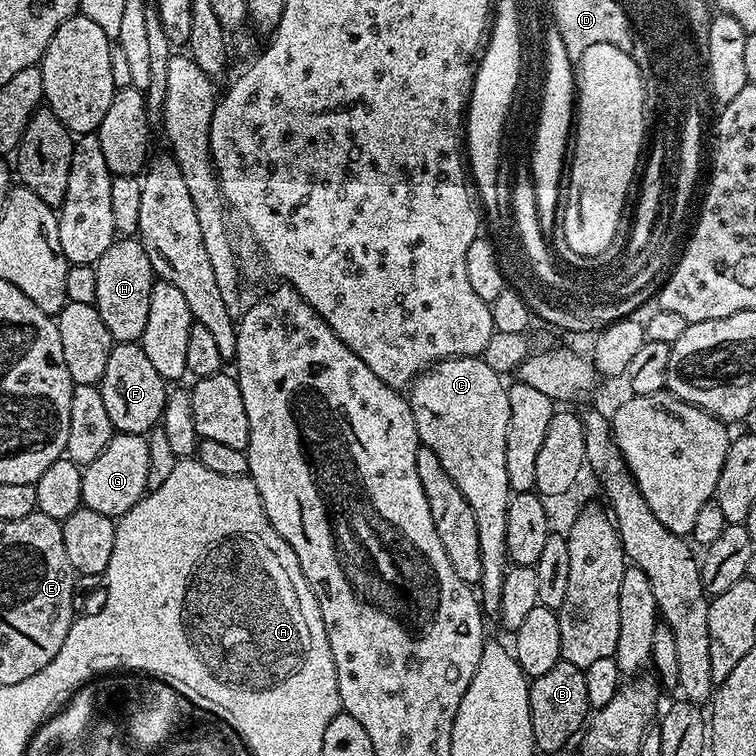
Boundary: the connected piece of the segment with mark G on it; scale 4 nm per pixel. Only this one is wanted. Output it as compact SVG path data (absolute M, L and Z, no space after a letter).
M116 432L112 441L94 458L94 462L82 468L83 507L98 510L98 514L106 514L119 518L149 491L148 475L152 472L152 452L148 449L144 436L135 436L129 432Z

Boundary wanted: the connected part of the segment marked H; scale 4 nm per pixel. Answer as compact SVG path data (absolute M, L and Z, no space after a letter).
M118 238L98 258L94 265L98 274L98 294L96 309L102 314L102 322L106 322L106 330L110 330L113 341L131 344L139 341L142 330L146 330L146 317L150 315L150 290L154 283L154 273L150 266L150 258L146 258L146 250L139 239Z

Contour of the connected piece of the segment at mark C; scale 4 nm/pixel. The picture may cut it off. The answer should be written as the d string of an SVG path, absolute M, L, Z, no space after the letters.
M450 356L421 372L410 385L414 426L418 430L421 445L438 454L442 470L454 478L454 486L462 490L462 498L466 498L466 502L470 502L470 510L474 510L474 519L478 522L478 550L482 550L478 599L483 611L488 614L499 613L504 573L510 567L506 550L506 514L510 499L506 478L506 430L510 426L510 398L505 381L500 380L503 380L501 373L490 370L480 356Z

